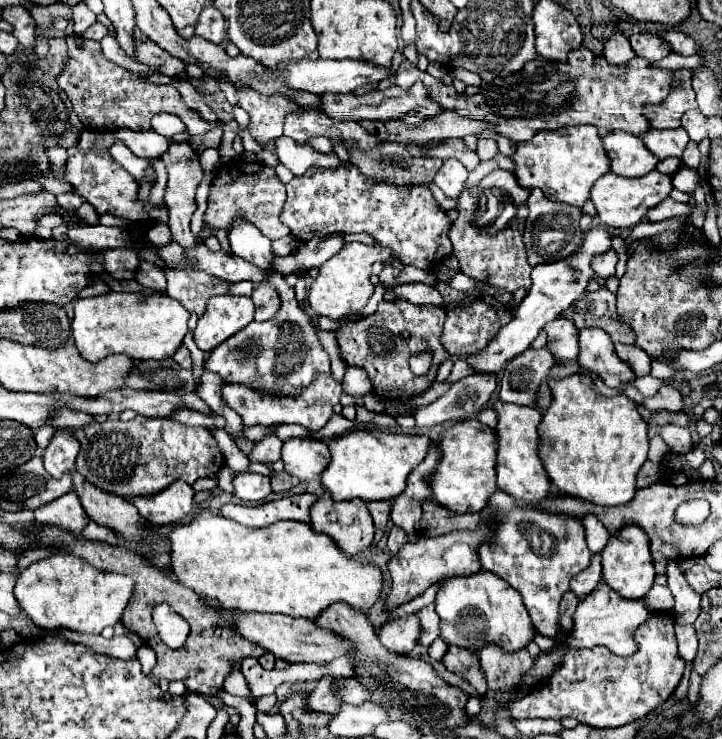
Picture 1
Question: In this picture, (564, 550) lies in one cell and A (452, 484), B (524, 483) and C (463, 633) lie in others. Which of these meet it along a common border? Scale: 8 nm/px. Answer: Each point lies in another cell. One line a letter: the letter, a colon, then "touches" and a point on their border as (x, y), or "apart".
A: touches (492, 497)
B: touches (515, 499)
C: touches (518, 595)

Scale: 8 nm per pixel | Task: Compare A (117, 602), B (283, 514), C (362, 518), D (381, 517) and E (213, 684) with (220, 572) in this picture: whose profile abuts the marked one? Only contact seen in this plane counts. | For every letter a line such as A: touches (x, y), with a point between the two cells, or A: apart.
A: apart
B: touches (262, 526)
C: touches (334, 541)
D: apart
E: touches (184, 585)

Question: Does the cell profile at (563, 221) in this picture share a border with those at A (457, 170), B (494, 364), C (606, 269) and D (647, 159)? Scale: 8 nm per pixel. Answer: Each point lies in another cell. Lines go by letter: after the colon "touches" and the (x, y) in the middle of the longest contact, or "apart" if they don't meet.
A: apart
B: touches (565, 257)
C: apart
D: apart

